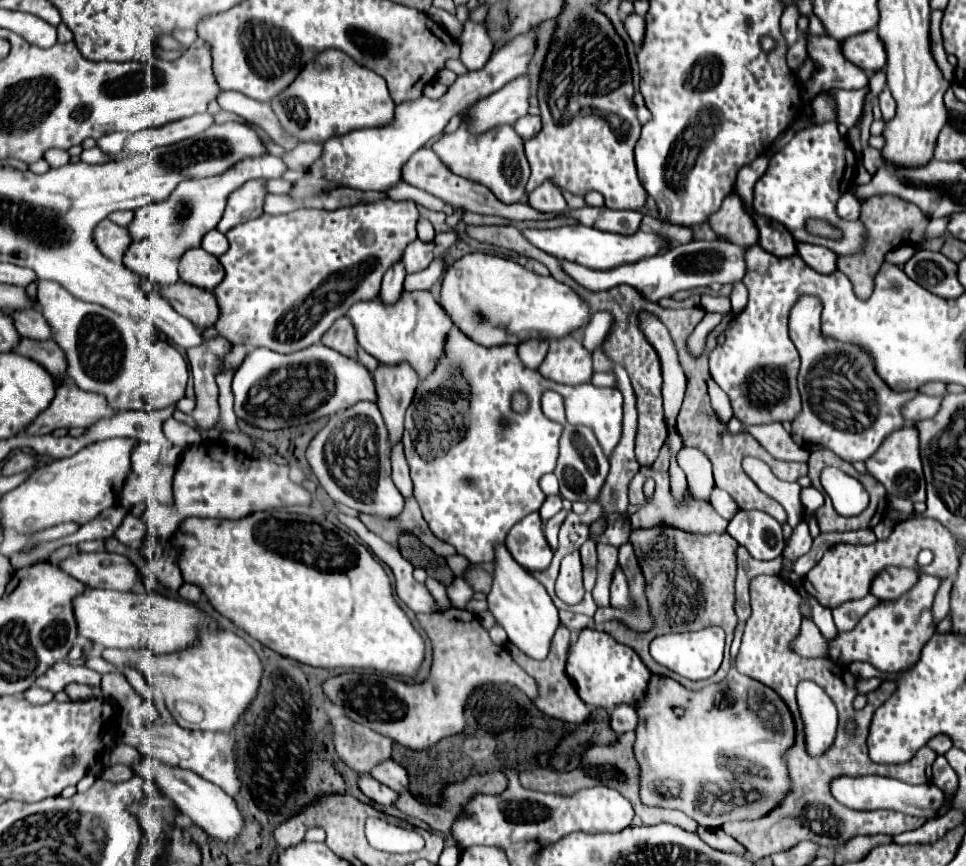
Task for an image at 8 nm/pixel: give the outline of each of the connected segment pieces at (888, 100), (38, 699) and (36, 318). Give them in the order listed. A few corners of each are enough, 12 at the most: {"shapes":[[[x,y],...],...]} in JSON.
{"shapes":[[[887,88],[879,94],[883,120],[895,116],[895,100]],[[39,686],[23,692],[29,704],[47,704],[53,700],[53,692]],[[9,312],[23,338],[51,340],[51,324],[41,312]]]}

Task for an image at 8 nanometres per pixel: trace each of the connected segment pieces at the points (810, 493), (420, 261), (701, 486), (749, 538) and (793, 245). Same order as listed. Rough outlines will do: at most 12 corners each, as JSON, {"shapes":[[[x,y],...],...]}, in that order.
{"shapes":[[[813,486],[801,490],[807,512],[823,506],[823,494]],[[411,242],[403,252],[405,272],[425,270],[435,244]],[[697,448],[679,452],[689,494],[709,500],[715,486],[711,460]],[[739,510],[727,532],[757,560],[785,550],[781,524]],[[757,216],[759,244],[779,258],[797,254],[783,224]]]}

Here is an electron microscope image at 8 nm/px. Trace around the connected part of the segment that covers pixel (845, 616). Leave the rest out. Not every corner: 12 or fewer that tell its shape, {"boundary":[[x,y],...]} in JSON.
{"boundary":[[875,596],[847,602],[833,610],[839,632],[855,628],[869,608],[883,600]]}

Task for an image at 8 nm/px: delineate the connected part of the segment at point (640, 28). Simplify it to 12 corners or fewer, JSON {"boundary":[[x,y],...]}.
{"boundary":[[637,14],[627,16],[627,28],[635,46],[641,46],[645,36],[645,20]]}

